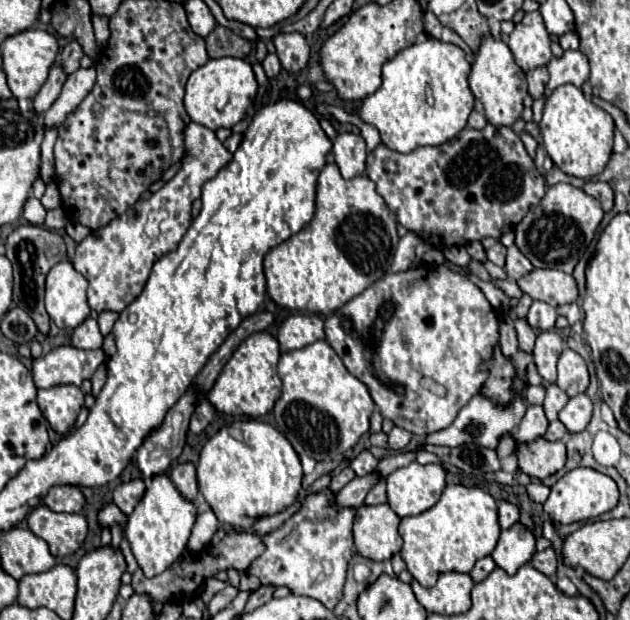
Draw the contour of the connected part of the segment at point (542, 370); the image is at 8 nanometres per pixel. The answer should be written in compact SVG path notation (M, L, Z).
M542 331L534 345L534 363L544 381L556 381L556 363L564 351L564 341L554 331Z

